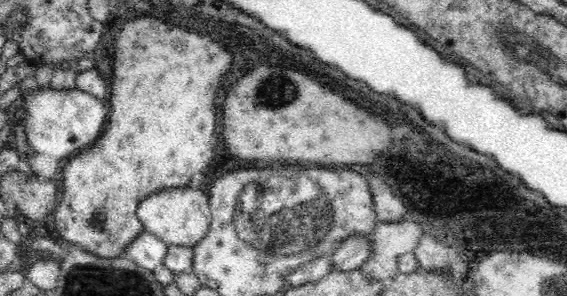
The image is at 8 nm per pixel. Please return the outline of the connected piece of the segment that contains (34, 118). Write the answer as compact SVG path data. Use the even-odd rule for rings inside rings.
M40 85L38 90L20 96L16 106L22 106L26 112L23 125L32 150L53 156L59 162L93 145L106 124L106 107L102 100L78 88L54 90Z

